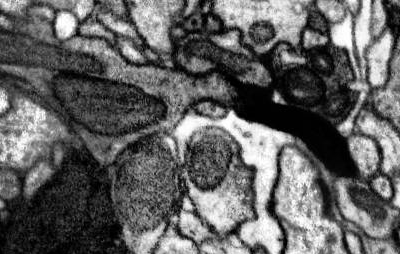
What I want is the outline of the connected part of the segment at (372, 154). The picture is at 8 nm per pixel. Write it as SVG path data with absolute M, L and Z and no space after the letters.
M357 132L351 138L347 138L345 144L347 144L347 154L357 170L357 176L361 180L371 180L377 174L379 160L381 160L377 142L373 138Z

